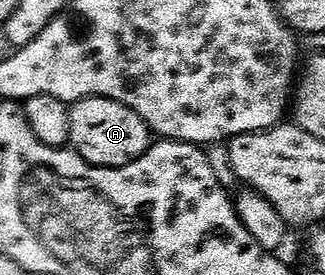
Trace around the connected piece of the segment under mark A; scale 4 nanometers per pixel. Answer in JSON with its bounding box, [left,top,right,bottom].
[70,96,154,168]

